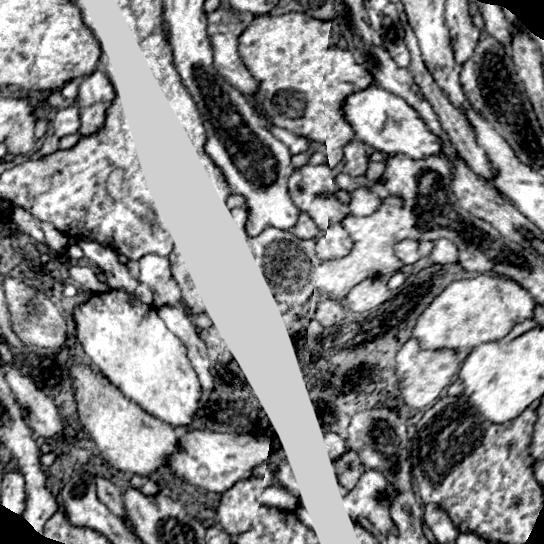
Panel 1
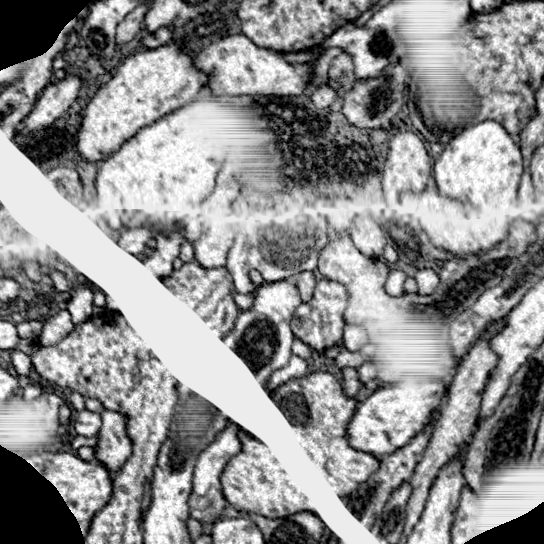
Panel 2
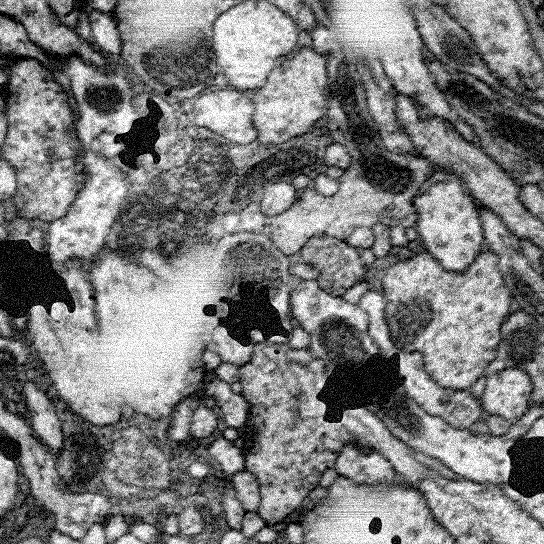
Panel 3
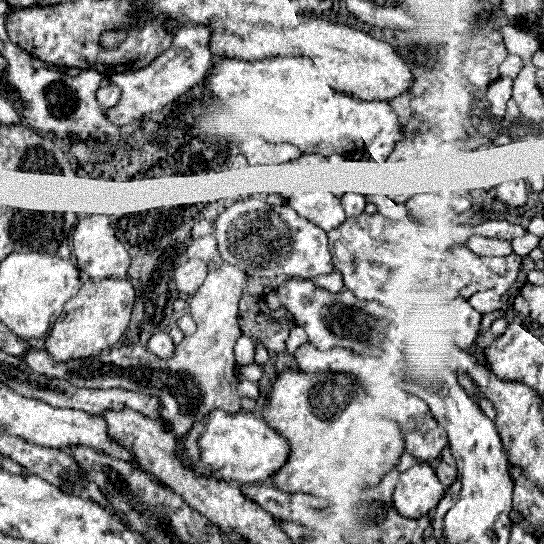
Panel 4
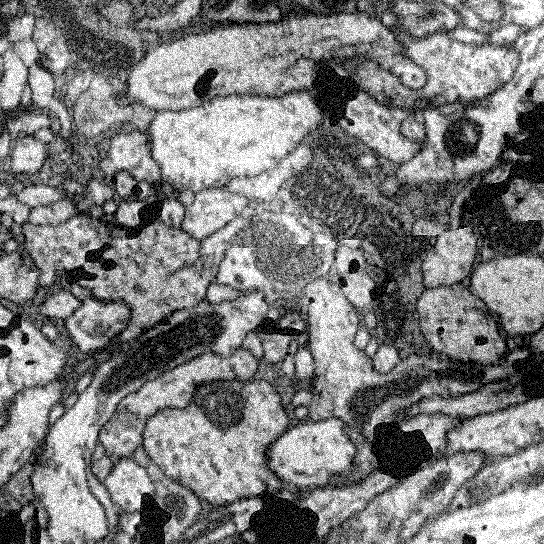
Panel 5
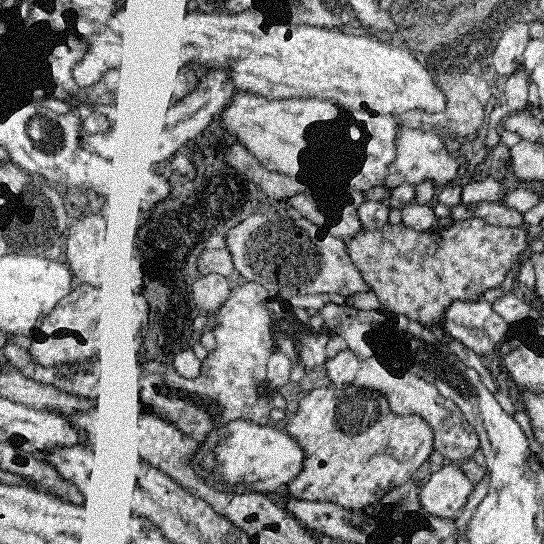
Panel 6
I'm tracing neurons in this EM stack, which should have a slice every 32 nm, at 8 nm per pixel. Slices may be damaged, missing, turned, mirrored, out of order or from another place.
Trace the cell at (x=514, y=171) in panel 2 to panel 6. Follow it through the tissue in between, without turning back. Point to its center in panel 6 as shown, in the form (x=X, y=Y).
(x=21, y=291)

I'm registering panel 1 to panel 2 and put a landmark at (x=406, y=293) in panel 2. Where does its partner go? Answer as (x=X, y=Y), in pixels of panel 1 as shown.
(x=419, y=240)

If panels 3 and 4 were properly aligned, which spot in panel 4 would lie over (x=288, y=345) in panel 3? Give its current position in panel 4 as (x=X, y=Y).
(x=338, y=266)

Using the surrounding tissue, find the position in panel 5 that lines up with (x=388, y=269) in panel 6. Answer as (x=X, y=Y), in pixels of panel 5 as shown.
(x=192, y=265)

